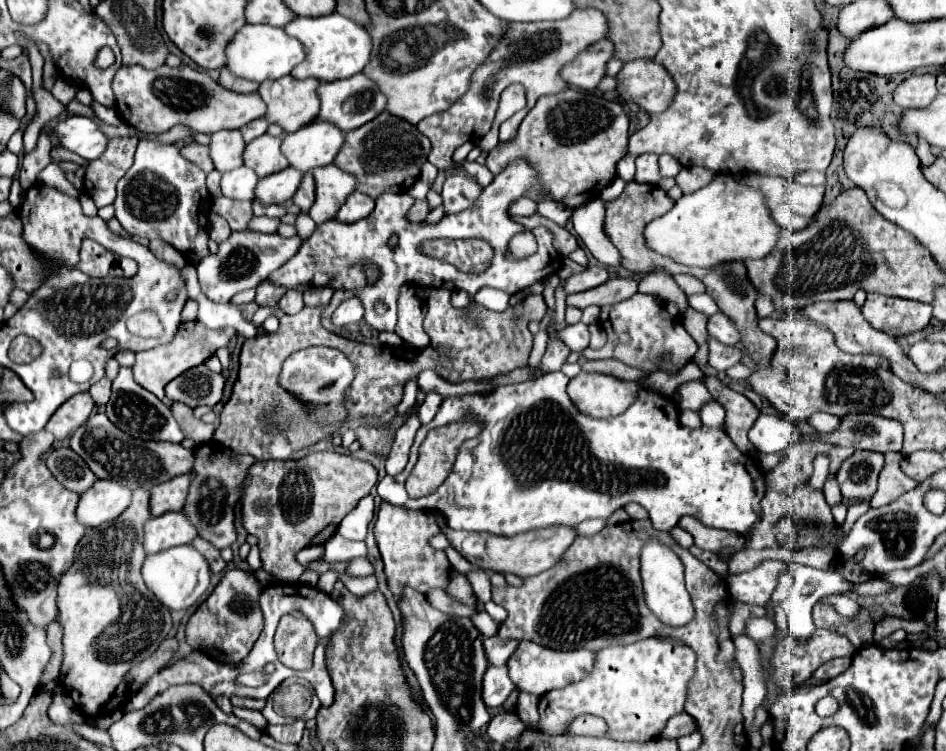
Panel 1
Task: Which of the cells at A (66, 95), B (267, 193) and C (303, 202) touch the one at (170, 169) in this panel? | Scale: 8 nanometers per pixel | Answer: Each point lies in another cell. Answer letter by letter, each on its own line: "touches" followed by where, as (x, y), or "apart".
A: apart
B: apart
C: apart

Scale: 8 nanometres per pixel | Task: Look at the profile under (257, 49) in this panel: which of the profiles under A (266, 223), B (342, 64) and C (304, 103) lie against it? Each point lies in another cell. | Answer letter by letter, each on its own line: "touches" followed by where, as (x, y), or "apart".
A: apart
B: touches (300, 43)
C: touches (274, 79)

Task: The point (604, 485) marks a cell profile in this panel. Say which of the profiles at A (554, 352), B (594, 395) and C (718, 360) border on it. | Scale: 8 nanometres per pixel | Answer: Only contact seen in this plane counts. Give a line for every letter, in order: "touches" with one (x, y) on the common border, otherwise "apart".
A: touches (552, 371)
B: touches (594, 416)
C: apart

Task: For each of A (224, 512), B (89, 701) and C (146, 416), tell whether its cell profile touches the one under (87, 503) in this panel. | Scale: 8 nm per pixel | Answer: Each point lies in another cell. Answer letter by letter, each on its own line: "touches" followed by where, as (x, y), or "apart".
A: apart
B: touches (114, 518)
C: apart

